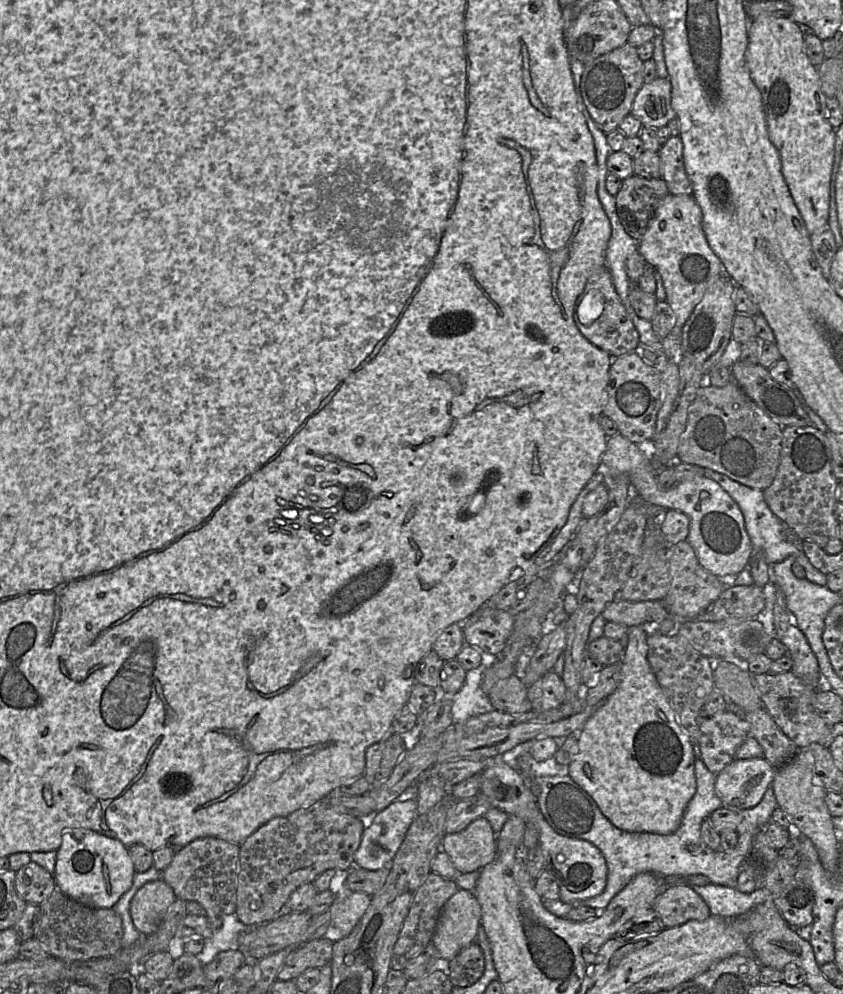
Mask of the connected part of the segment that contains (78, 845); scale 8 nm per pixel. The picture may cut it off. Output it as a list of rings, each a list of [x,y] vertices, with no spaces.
[[[72,828],[62,835],[54,878],[57,889],[68,897],[95,908],[113,908],[131,888],[135,873],[128,847],[118,839],[86,828]]]

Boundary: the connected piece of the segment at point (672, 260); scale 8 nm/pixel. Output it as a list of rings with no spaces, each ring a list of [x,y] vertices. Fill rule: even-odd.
[[[668,194],[656,208],[645,233],[638,241],[637,250],[646,263],[661,275],[666,293],[665,301],[675,315],[674,327],[661,340],[668,363],[661,373],[663,402],[657,414],[655,438],[663,431],[678,393],[678,364],[682,359],[682,327],[706,290],[721,274],[725,273],[719,258],[706,240],[702,228],[702,212],[692,195]]]

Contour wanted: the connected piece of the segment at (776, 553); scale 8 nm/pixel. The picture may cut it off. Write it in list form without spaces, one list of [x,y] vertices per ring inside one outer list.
[[[704,468],[703,474],[705,477],[717,482],[737,503],[742,512],[744,527],[751,540],[754,551],[762,553],[769,565],[782,562],[789,556],[794,556],[797,562],[805,569],[805,579],[814,584],[826,586],[826,575],[817,570],[805,556],[802,550],[802,540],[769,509],[764,500],[763,490],[750,488],[730,479],[724,474],[707,468]]]

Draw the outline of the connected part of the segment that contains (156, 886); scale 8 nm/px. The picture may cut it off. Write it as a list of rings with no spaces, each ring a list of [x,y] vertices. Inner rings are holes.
[[[162,877],[144,884],[131,901],[131,917],[136,929],[143,936],[156,932],[176,898]]]

